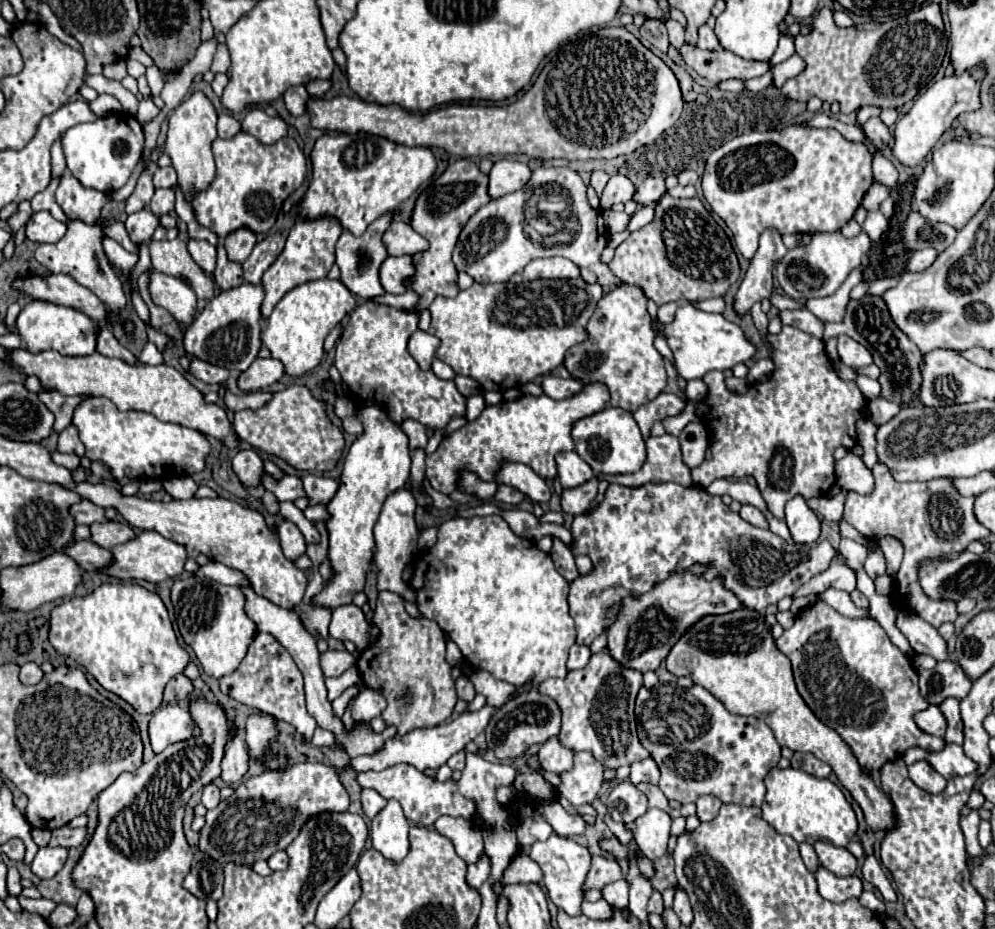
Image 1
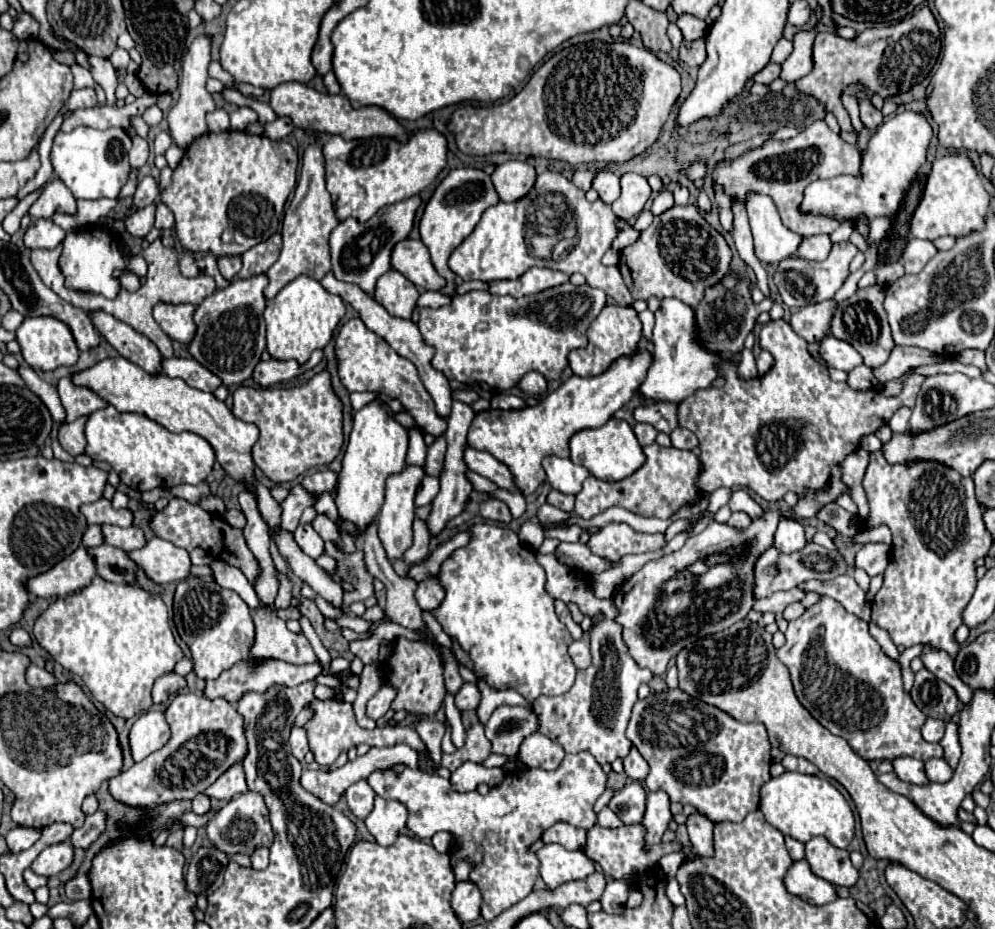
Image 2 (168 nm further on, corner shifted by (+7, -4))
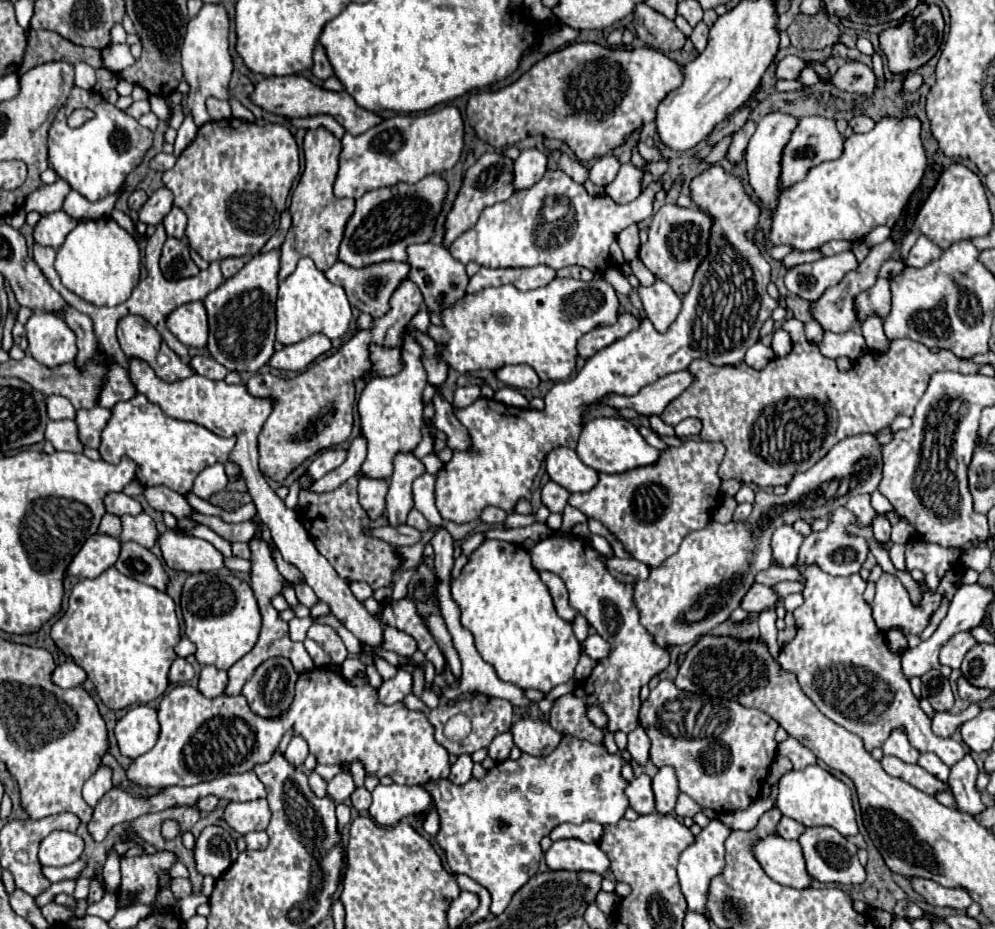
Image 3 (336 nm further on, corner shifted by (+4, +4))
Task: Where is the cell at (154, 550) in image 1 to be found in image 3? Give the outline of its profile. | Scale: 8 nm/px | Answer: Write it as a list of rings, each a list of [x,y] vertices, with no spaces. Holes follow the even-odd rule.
[[[174,531],[160,535],[162,557],[174,571],[208,573],[224,567],[224,555],[208,541],[196,537],[182,537]]]

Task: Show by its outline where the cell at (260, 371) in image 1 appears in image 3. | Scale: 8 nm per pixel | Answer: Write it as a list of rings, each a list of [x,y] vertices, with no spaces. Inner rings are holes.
[[[316,333],[300,343],[286,345],[284,349],[276,351],[270,359],[270,365],[276,369],[284,369],[284,371],[302,371],[314,359],[318,359],[320,355],[330,351],[330,347],[332,347],[332,341],[326,335]]]

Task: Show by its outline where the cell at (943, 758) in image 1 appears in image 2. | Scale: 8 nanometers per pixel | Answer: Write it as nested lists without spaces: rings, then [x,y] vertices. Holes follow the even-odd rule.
[[[929,759],[929,761],[925,763],[925,773],[927,773],[929,781],[945,783],[945,781],[951,779],[953,769],[949,767],[949,763],[945,763],[945,759]]]

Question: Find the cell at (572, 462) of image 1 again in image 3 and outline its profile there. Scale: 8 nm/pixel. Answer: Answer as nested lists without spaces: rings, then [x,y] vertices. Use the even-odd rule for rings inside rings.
[[[556,447],[546,455],[546,473],[570,493],[590,491],[598,483],[598,473],[586,467],[574,449]]]

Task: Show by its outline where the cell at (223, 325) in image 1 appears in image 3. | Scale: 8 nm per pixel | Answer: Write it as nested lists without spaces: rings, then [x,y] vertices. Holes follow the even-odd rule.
[[[280,249],[254,255],[234,277],[226,279],[204,299],[210,321],[210,355],[228,371],[258,371],[274,355],[276,335],[276,291],[280,271]]]

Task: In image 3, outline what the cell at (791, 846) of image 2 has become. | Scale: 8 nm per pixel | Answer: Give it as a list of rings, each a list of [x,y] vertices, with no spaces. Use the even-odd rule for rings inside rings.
[[[782,817],[780,823],[778,823],[778,835],[784,837],[784,839],[798,839],[800,833],[804,831],[804,825],[802,823],[796,823],[794,819],[788,819],[788,817]]]

